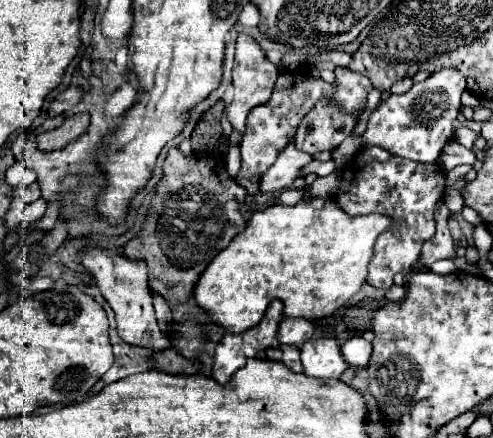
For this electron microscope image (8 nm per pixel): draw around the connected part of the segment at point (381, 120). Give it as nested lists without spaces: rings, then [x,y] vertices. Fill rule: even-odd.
[[[442,69],[432,73],[426,81],[414,83],[410,91],[402,95],[390,95],[378,105],[368,119],[368,129],[362,135],[362,145],[378,145],[392,155],[436,163],[448,139],[454,133],[454,121],[460,113],[460,97],[466,91],[466,79],[456,69]]]

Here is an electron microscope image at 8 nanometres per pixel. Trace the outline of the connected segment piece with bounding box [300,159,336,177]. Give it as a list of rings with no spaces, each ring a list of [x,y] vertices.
[[[330,159],[330,161],[326,161],[326,163],[320,163],[320,161],[312,161],[308,167],[304,167],[302,169],[302,177],[306,177],[308,173],[316,173],[316,175],[328,175],[328,173],[332,173],[336,169],[336,163],[334,163],[334,159]]]

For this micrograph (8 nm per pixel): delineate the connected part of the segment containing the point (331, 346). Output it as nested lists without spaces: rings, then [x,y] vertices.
[[[310,339],[300,349],[304,373],[318,379],[340,379],[348,369],[336,339]]]

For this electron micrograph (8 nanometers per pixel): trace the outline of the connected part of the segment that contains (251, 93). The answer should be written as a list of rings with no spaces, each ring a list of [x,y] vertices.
[[[240,33],[238,41],[236,41],[236,59],[234,59],[232,77],[234,77],[234,81],[232,81],[234,83],[234,99],[228,105],[228,119],[230,119],[234,129],[244,131],[246,129],[246,117],[248,117],[250,109],[256,105],[262,105],[270,99],[270,95],[274,91],[274,81],[278,77],[278,67],[268,61],[264,51],[260,49],[260,45],[252,37]]]

